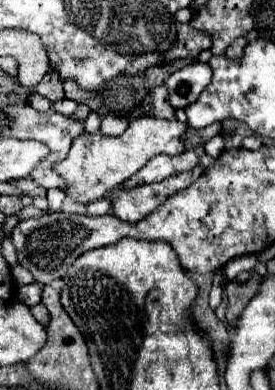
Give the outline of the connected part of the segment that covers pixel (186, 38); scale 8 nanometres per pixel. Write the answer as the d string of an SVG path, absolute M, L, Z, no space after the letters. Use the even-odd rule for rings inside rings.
M176 21L176 29L178 29L178 41L164 55L166 61L184 59L184 57L196 59L200 55L200 51L212 47L212 37L206 31L198 31L198 29L190 27L190 23L180 23L180 21Z

